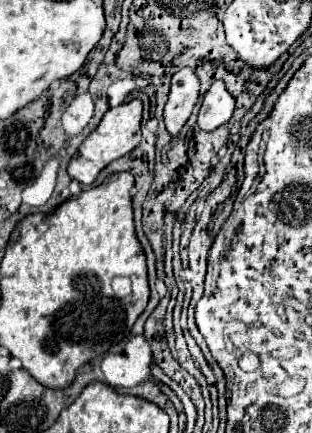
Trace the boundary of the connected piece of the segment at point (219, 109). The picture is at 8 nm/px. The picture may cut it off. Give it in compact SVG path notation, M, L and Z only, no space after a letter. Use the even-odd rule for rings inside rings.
M210 88L202 100L198 126L206 132L226 124L234 114L234 96L224 96L224 88Z

